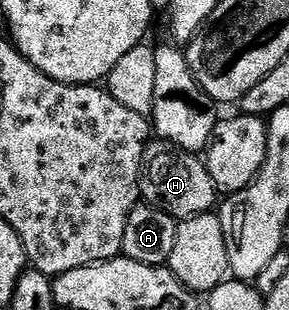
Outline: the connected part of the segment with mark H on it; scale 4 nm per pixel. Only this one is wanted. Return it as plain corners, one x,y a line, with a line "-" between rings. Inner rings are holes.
165,141
146,144
142,158
140,195
149,206
160,209
179,221
211,214
220,199
220,192
215,187
205,162
195,152
185,151

